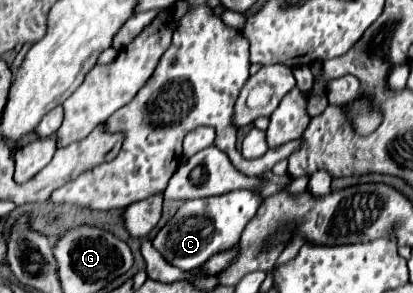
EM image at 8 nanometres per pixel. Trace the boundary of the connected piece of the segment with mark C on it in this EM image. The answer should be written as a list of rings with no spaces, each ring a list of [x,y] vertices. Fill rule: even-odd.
[[[250,189],[230,191],[226,195],[216,195],[210,199],[186,201],[176,211],[176,215],[158,231],[152,245],[170,265],[174,265],[182,271],[200,267],[212,255],[230,251],[238,245],[246,223],[256,215],[262,201],[264,201],[264,197],[258,191],[250,191]]]

